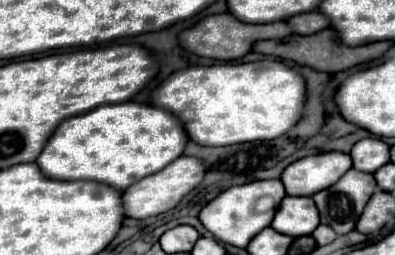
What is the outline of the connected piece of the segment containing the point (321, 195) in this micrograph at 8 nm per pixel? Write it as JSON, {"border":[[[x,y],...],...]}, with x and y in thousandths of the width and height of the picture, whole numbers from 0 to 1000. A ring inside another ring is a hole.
{"border":[[[889,659],[853,722],[787,769],[808,816],[813,878],[838,886],[853,918],[878,918],[899,894],[924,800],[954,745],[944,682]]]}

